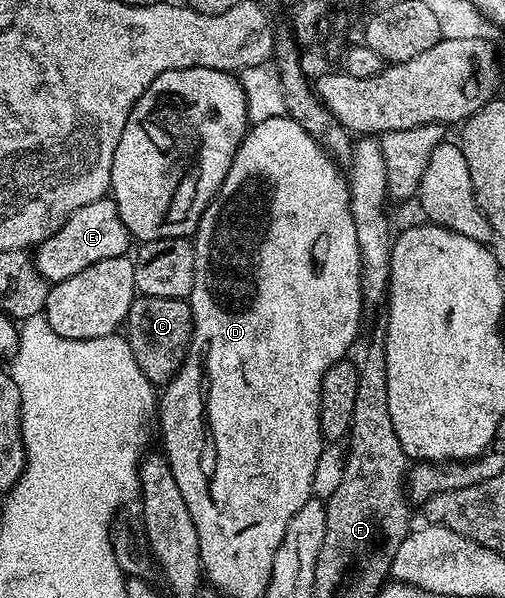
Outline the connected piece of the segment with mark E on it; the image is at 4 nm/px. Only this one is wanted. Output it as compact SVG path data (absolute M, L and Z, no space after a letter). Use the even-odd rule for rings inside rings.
M105 196L90 204L82 204L82 208L68 217L58 232L35 247L36 270L49 284L70 280L70 276L82 272L82 268L90 268L90 264L98 264L98 260L125 257L129 253L128 245L133 245L133 242L126 224L122 224L122 216L118 216L115 202Z

